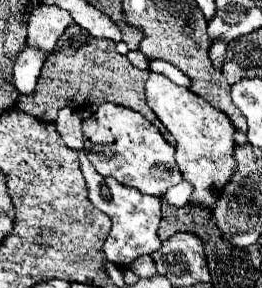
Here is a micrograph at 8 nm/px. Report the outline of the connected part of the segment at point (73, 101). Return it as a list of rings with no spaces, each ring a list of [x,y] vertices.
[[[71,23],[61,39],[57,41],[55,51],[47,57],[37,89],[31,97],[19,95],[17,107],[35,115],[37,119],[45,121],[55,121],[57,111],[61,107],[71,107],[71,109],[81,109],[81,107],[91,107],[91,105],[101,105],[101,103],[115,103],[129,107],[137,113],[141,113],[147,121],[151,121],[169,143],[175,143],[175,137],[157,121],[157,115],[151,111],[151,107],[145,101],[145,81],[149,77],[149,71],[141,71],[133,67],[125,55],[119,55],[115,49],[113,41],[107,39],[95,39],[89,37],[89,33],[79,27],[77,23]]]

